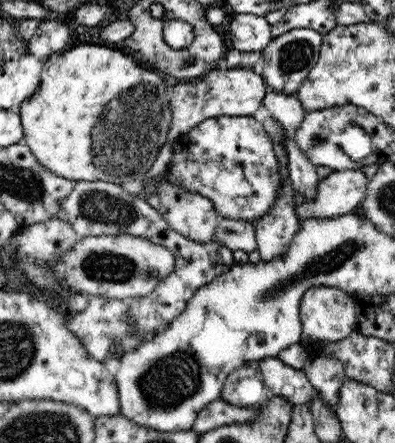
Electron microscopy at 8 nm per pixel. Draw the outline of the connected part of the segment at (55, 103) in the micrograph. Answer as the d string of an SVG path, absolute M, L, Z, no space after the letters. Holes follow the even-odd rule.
M92 40L90 45L78 45L78 47L72 47L66 49L64 52L52 54L43 59L42 69L42 85L38 87L38 91L29 97L18 108L18 113L21 115L21 124L23 125L24 140L31 152L36 156L36 159L54 172L60 177L67 177L74 181L107 181L110 183L128 183L128 181L138 181L148 175L154 159L158 157L160 149L168 142L168 132L171 126L172 109L170 101L166 97L166 86L168 82L167 77L162 73L152 70L150 67L142 67L138 65L138 60L132 53L128 51L120 50L115 47L110 47L102 43L102 45L96 45L98 41ZM146 87L150 91L152 97L140 97L142 93L146 93Z

